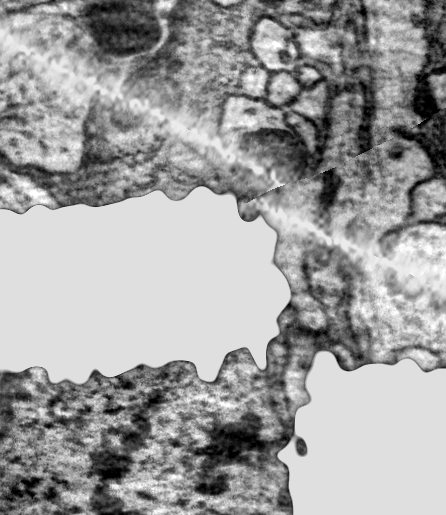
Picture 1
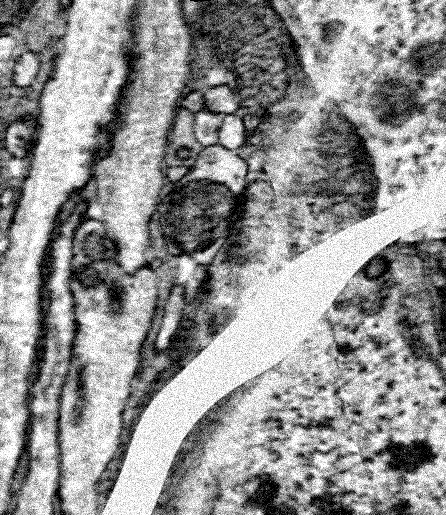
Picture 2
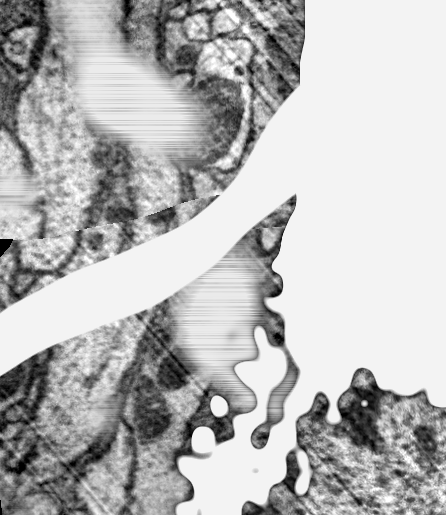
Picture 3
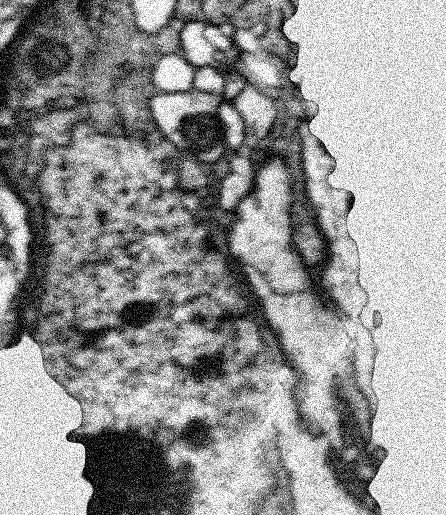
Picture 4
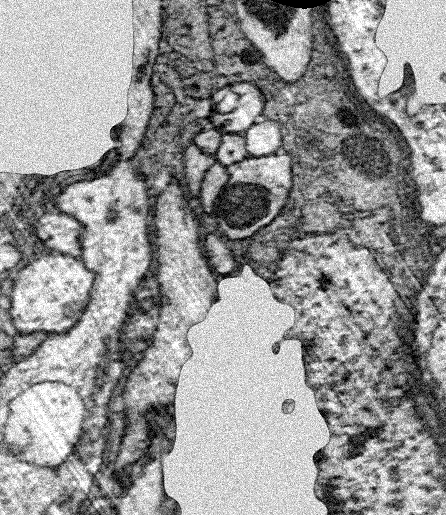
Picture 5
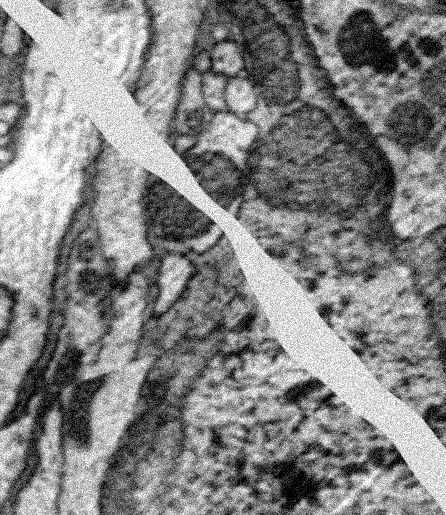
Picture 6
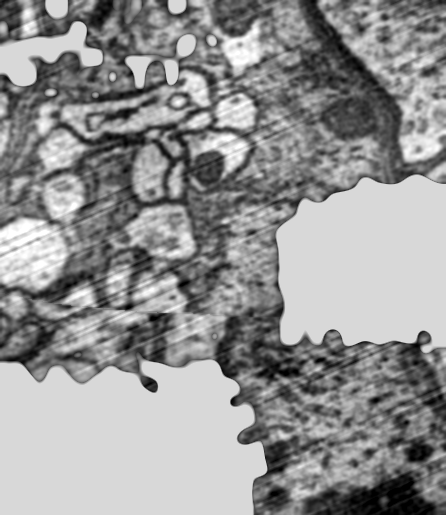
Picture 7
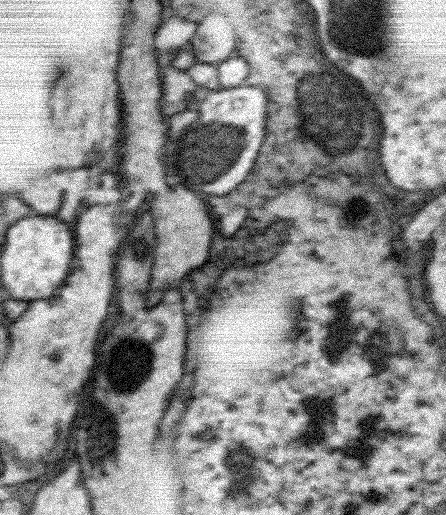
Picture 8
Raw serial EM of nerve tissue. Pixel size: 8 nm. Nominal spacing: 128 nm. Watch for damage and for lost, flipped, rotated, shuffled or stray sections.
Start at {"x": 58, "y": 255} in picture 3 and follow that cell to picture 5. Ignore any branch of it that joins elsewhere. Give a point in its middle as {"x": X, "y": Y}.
{"x": 51, "y": 293}

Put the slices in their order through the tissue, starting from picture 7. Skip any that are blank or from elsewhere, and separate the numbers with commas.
7, 4, 5, 1, 8, 3, 6, 2

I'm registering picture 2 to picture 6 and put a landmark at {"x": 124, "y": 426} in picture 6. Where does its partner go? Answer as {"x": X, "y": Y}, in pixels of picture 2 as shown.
{"x": 119, "y": 451}

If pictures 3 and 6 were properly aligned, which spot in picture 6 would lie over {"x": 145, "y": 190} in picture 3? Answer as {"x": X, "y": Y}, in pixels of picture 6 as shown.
{"x": 125, "y": 263}

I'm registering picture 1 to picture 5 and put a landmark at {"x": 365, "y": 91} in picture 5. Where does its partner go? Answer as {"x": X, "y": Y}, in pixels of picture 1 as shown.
{"x": 147, "y": 42}

